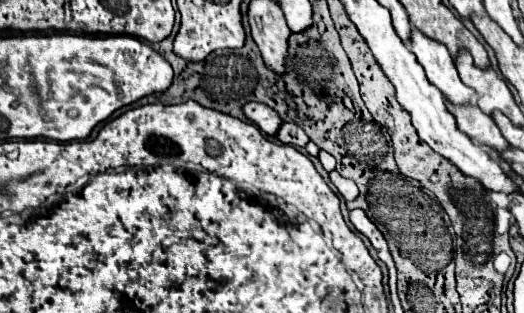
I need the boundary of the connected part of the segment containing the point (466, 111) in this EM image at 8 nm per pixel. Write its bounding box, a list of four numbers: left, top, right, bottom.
[446,102,508,152]

